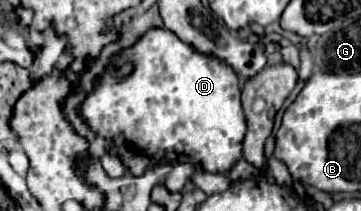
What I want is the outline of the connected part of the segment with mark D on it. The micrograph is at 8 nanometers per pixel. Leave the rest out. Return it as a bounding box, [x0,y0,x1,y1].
[80,27,246,177]

